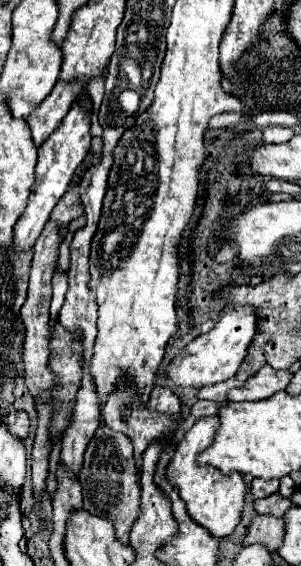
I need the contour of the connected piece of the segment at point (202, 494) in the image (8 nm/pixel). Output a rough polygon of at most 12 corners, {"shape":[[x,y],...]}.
{"shape":[[218,418],[196,420],[176,444],[166,480],[214,538],[236,528],[246,486],[200,468]]}

